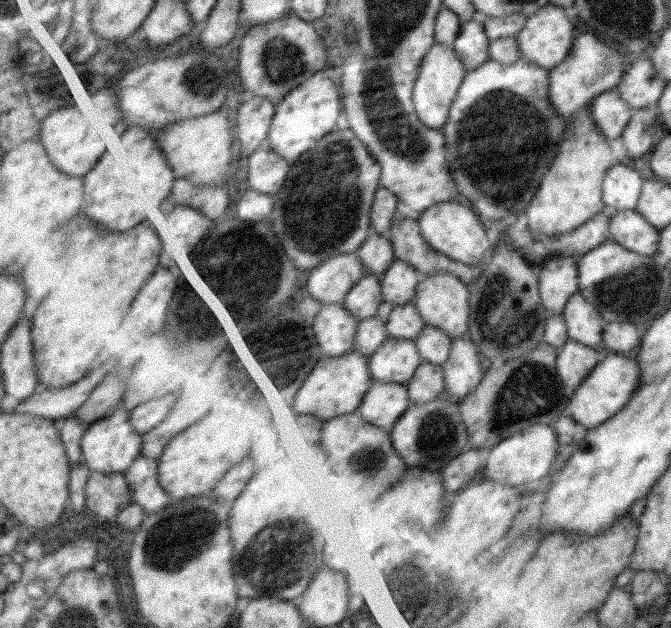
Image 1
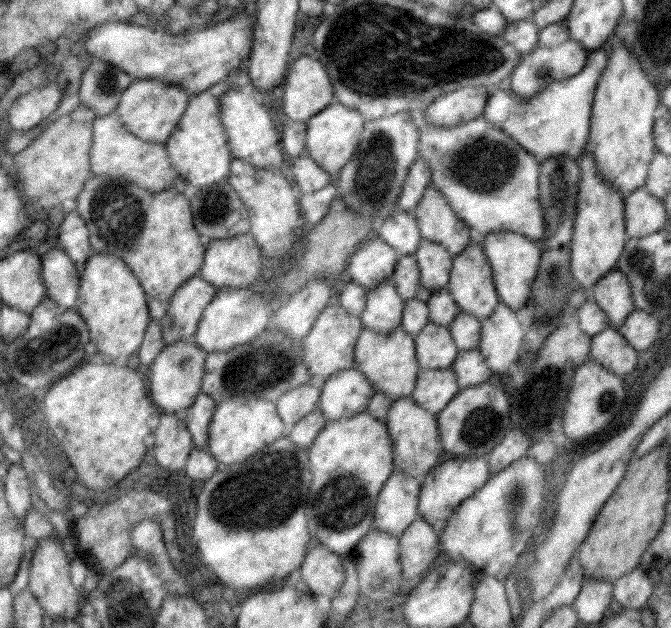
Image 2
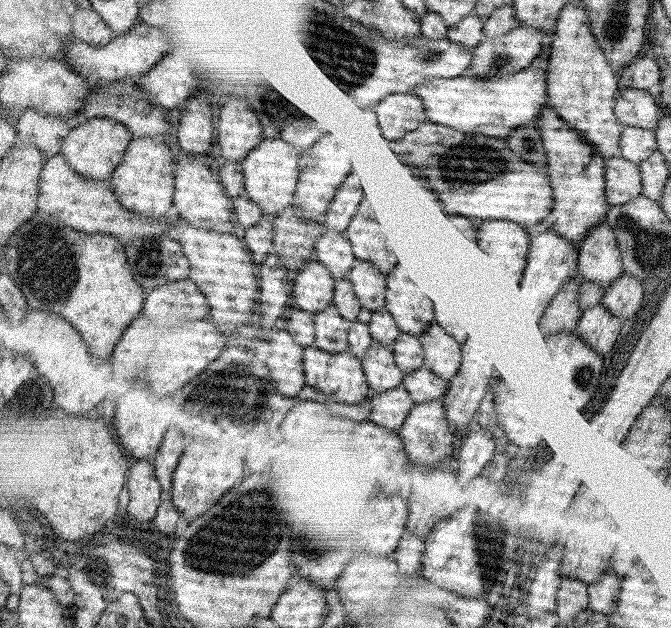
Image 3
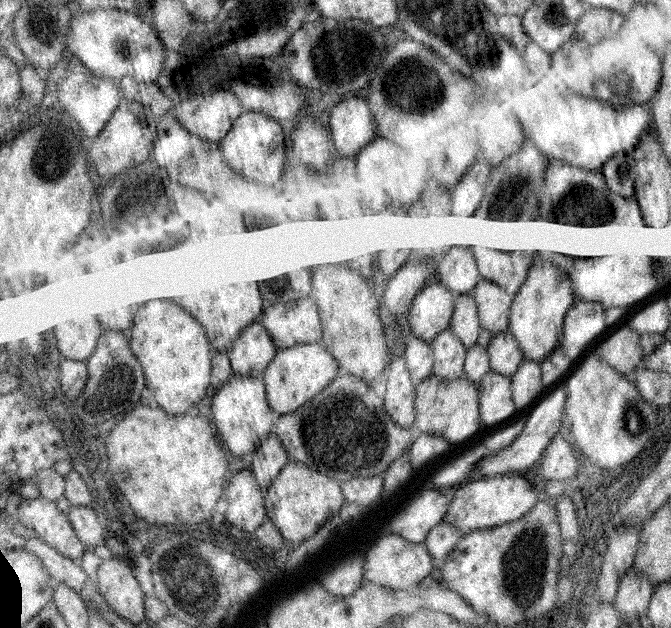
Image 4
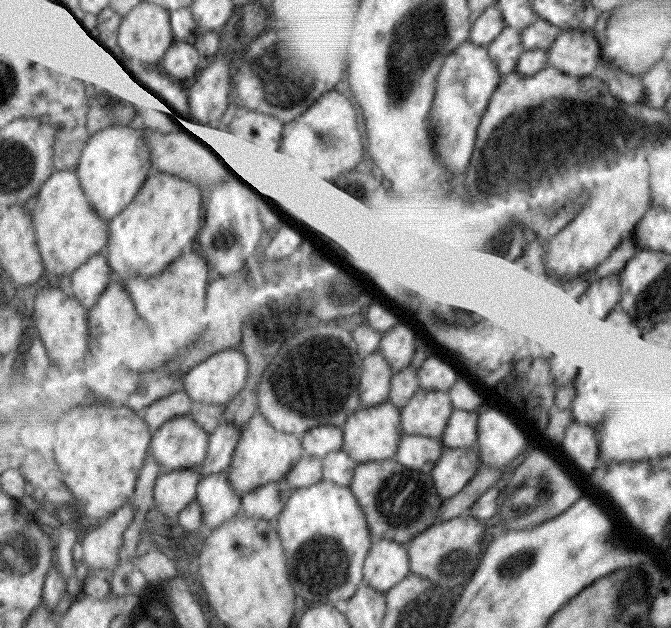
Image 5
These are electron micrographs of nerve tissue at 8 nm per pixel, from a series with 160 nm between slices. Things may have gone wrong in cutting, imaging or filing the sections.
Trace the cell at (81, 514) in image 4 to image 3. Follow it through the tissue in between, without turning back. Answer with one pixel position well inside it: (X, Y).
(8, 563)

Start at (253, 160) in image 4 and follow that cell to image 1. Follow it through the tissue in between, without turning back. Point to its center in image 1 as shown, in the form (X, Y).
(121, 190)

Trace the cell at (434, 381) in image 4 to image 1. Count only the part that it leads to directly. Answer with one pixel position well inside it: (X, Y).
(335, 386)

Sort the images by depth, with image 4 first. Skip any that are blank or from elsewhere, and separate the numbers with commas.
4, 3, 2, 1, 5

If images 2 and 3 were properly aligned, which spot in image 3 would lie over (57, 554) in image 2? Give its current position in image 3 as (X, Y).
(41, 617)

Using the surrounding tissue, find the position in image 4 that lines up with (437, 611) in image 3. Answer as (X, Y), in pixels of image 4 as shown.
(468, 621)

